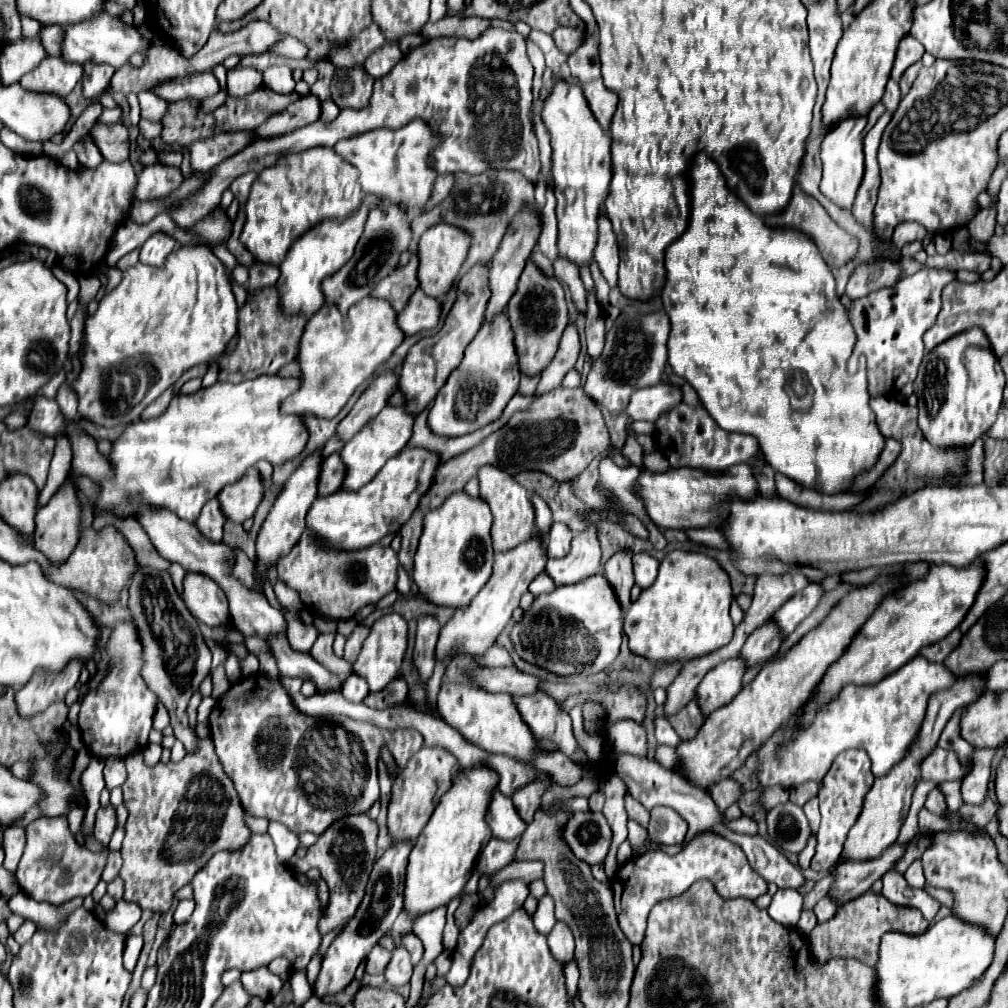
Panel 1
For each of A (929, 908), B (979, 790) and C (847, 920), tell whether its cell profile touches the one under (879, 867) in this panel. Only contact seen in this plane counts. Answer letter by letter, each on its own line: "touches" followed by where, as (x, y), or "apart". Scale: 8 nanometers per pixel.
A: touches (885, 872)
B: apart
C: touches (854, 897)

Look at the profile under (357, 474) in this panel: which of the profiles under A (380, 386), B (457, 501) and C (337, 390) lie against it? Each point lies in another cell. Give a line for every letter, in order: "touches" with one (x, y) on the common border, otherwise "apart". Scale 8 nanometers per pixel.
A: touches (364, 424)
B: apart
C: apart

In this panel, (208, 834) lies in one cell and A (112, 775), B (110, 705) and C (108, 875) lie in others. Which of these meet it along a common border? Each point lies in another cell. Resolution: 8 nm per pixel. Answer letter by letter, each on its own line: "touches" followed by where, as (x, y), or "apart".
A: touches (125, 771)
B: touches (131, 753)
C: touches (121, 864)

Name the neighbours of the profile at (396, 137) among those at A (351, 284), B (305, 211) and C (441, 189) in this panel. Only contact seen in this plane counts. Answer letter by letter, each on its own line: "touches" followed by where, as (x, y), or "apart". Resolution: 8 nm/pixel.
A: touches (390, 201)
B: touches (346, 160)
C: touches (431, 192)

